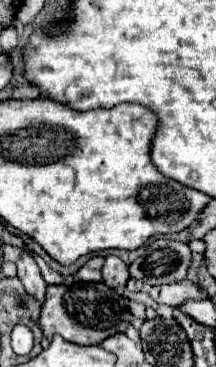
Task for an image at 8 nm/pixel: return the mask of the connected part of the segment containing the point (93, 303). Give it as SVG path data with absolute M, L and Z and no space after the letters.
M74 282L74 284L60 284L46 288L46 300L40 312L40 330L42 334L52 340L54 334L64 336L68 342L74 344L102 344L108 336L126 332L130 324L130 310L128 302L118 296L112 288L104 282Z

